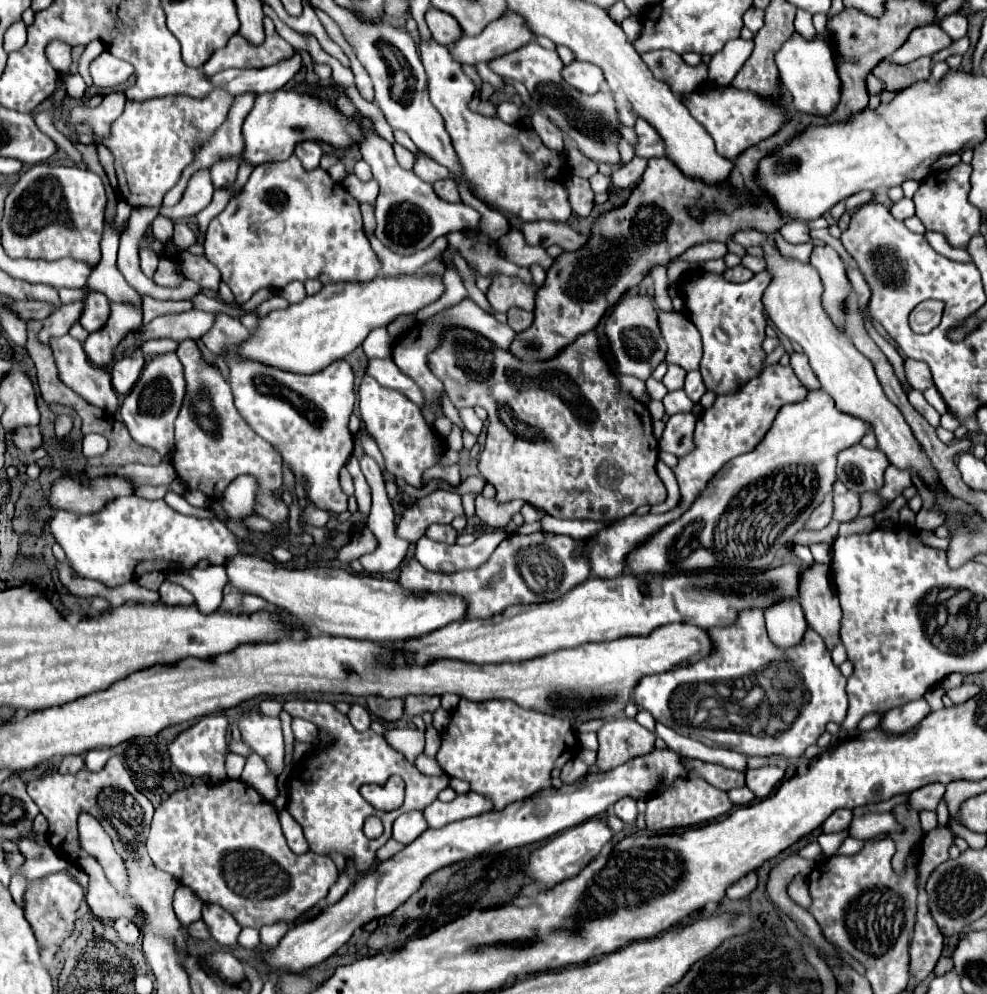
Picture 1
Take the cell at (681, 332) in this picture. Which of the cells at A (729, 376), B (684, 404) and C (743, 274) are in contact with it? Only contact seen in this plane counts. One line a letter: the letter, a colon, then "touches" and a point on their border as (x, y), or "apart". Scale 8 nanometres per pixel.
A: touches (700, 338)
B: apart
C: apart

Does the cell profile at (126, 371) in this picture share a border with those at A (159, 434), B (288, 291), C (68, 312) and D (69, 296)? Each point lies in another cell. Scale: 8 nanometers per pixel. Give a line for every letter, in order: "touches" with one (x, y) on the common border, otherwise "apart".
A: touches (137, 380)
B: apart
C: apart
D: apart

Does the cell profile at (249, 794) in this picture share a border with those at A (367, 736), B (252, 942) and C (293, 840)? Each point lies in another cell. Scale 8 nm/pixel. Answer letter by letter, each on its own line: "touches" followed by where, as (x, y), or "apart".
A: touches (317, 852)
B: touches (250, 927)
C: touches (285, 838)

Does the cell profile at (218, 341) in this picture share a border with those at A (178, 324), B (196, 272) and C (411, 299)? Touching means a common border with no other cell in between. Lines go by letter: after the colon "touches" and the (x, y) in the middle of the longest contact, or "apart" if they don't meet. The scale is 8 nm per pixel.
A: touches (212, 326)
B: apart
C: touches (280, 368)

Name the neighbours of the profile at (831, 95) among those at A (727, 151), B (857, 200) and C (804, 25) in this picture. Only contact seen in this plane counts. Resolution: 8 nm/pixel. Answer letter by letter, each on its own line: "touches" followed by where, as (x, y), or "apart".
A: touches (790, 96)
B: apart
C: touches (806, 37)

